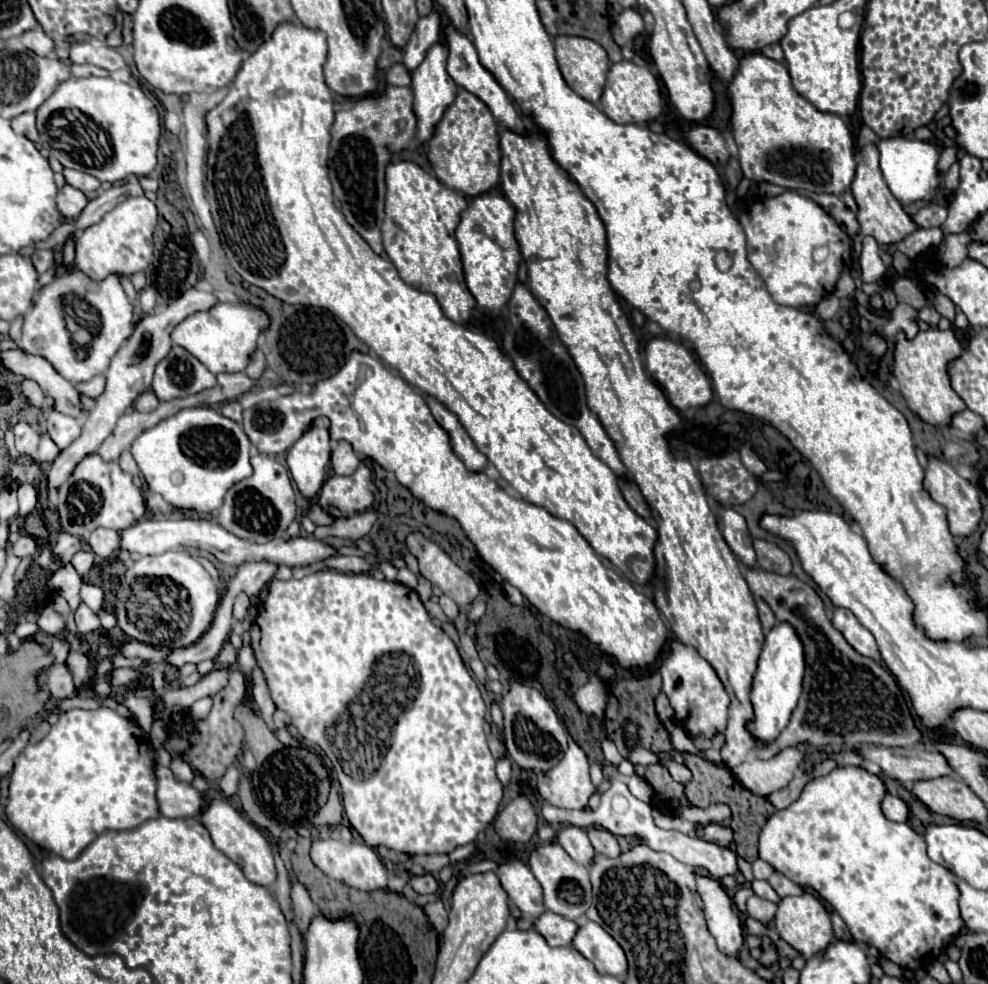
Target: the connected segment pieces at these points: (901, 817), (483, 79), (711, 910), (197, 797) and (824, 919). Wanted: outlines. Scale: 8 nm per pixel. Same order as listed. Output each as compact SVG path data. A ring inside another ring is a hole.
M885 795L883 803L881 803L881 809L883 809L883 815L891 821L907 821L907 815L909 815L909 809L905 807L905 803L899 799L899 797L893 797L893 795Z
M447 27L445 29L445 41L449 45L449 59L447 59L447 71L449 75L453 77L453 81L467 89L469 93L477 95L493 113L493 117L497 119L497 123L509 123L509 127L521 127L521 113L519 109L513 105L513 99L505 93L505 89L497 83L497 79L479 63L479 55L477 55L477 49L475 45L471 43L469 37L461 35L459 31L455 31L453 27Z
M695 875L695 881L697 893L703 899L703 915L707 921L707 929L715 937L717 947L727 955L737 953L745 937L743 923L735 909L733 897L727 893L721 881L709 875Z
M157 765L157 801L165 817L199 817L205 807L205 797L191 783L179 781L169 767Z
M803 893L801 897L781 897L777 903L777 915L775 915L775 927L783 941L787 941L793 949L797 949L803 957L811 957L815 953L821 953L829 947L833 941L833 929L827 907L821 903L819 897L813 893Z

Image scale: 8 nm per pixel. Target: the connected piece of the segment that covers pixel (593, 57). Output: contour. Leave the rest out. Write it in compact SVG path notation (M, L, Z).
M559 35L559 37L553 37L553 43L555 43L555 53L557 53L557 63L559 63L559 69L563 73L565 83L577 95L581 95L583 99L587 99L591 103L597 103L601 93L603 93L605 77L607 77L607 71L609 71L607 51L599 43L595 43L591 39L585 39L585 37Z

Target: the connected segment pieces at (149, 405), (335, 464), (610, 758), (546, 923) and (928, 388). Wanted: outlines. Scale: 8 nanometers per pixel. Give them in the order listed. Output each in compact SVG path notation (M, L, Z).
M147 391L147 393L143 393L143 395L139 395L139 397L135 399L133 407L135 407L137 411L141 411L141 413L149 413L149 411L153 411L159 403L161 403L161 401L153 395L153 391Z
M339 441L335 443L335 449L331 453L331 467L337 475L351 475L359 465L359 457L351 449L349 443Z
M605 737L605 739L601 741L601 749L603 749L603 757L605 757L605 761L611 763L613 767L619 767L619 763L623 761L623 757L619 755L615 743L613 743L609 737Z
M543 911L535 921L533 927L543 935L543 939L551 945L551 947L561 947L561 945L571 945L571 939L577 931L577 923L563 919L557 913L551 911Z
M931 325L927 331L919 331L913 339L907 339L905 333L897 333L895 351L893 351L893 375L899 381L899 389L913 413L917 413L925 423L931 425L949 425L951 415L965 409L961 397L951 389L947 377L947 363L961 355L961 343L955 337L953 329L939 329Z

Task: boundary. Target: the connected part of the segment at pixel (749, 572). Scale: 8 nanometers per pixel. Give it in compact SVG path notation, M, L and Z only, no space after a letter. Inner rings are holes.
M747 567L745 581L753 595L765 599L779 623L789 623L797 631L805 649L807 665L803 693L793 717L777 741L757 749L761 759L769 759L789 745L853 747L859 743L875 743L883 747L917 747L925 741L899 683L881 663L857 653L845 641L845 637L831 625L823 601L813 587L793 575L777 575L761 571L759 567Z

